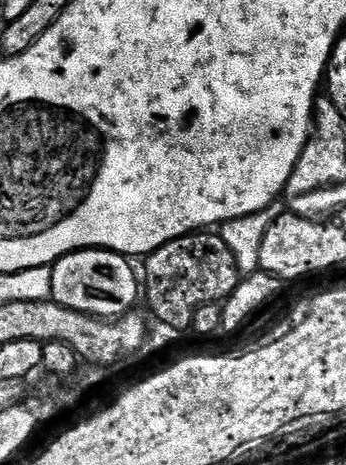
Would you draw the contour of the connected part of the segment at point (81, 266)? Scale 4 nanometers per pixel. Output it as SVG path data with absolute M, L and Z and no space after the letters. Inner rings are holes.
M105 249L74 251L71 255L66 255L50 267L53 302L85 315L97 315L100 319L116 319L120 315L133 312L134 302L140 299L140 279L139 276L138 279L134 276L134 267L130 263L133 262L127 256Z

